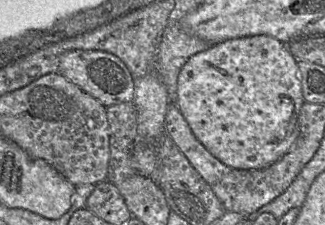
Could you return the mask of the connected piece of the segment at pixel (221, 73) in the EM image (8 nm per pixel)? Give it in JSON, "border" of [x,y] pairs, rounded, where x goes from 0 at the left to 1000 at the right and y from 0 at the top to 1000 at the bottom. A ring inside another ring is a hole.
{"border":[[[788,156],[695,178],[588,249],[551,320],[535,458],[649,689],[702,742],[772,756],[837,733],[898,658],[938,449],[914,271],[883,200],[831,160]]]}

